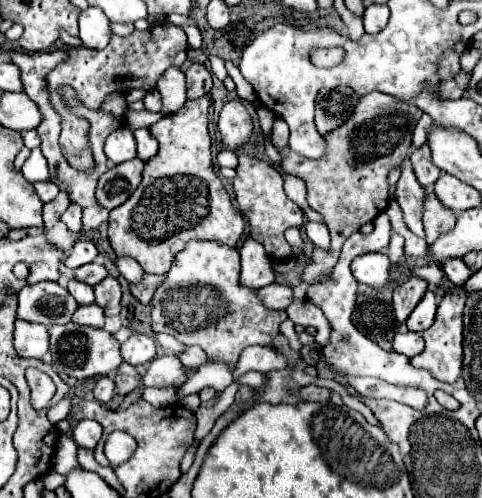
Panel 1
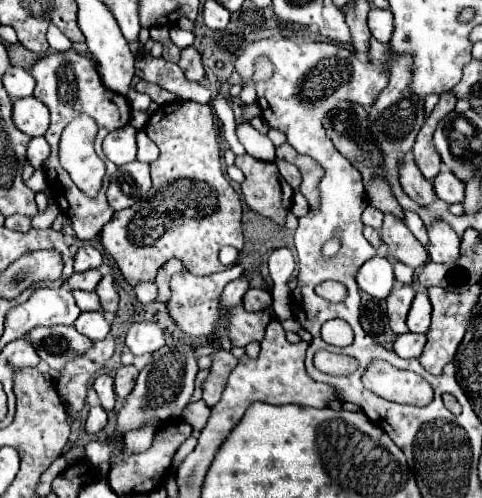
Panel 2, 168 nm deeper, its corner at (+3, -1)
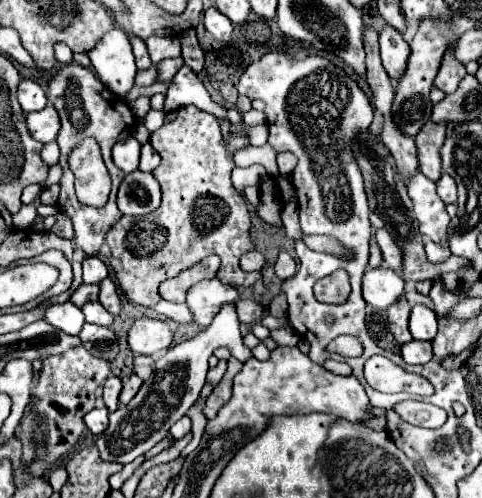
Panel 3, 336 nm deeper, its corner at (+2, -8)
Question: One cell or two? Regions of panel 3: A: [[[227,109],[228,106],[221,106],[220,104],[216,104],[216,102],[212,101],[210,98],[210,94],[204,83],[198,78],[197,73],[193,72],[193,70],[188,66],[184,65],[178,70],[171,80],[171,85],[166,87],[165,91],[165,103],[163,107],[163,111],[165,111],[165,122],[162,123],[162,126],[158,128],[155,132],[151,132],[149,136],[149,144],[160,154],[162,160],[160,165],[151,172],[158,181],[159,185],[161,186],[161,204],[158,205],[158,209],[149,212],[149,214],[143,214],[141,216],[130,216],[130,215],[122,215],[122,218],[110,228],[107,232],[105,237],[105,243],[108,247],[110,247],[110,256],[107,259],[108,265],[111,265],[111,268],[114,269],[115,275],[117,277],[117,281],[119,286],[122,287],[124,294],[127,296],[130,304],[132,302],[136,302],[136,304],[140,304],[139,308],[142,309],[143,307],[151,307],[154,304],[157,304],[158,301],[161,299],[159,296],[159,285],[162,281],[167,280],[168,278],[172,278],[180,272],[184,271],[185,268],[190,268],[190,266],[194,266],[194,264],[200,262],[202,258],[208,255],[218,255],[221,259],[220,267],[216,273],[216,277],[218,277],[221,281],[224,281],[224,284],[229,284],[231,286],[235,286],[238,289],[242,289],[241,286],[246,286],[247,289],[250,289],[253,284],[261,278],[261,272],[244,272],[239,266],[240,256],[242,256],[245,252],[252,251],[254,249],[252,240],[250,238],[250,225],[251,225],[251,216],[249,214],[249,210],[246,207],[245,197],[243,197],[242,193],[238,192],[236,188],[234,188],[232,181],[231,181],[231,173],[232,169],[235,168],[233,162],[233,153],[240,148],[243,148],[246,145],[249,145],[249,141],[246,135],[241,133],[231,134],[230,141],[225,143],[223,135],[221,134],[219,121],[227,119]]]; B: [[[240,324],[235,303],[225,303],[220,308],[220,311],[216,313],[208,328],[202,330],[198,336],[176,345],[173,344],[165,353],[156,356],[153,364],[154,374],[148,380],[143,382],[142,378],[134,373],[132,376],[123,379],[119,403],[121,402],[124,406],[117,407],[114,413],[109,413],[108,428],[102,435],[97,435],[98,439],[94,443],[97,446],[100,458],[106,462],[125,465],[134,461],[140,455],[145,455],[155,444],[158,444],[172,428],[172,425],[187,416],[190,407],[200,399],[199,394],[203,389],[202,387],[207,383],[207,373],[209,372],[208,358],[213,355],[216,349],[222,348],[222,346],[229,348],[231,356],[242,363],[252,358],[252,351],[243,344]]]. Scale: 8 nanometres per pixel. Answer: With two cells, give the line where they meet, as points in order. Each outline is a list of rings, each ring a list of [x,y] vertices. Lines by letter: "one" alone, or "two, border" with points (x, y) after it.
A: two, border (165, 113), (180, 106), (193, 104), (213, 113), (217, 119)
B: two, border (143, 382), (137, 392), (124, 405)

